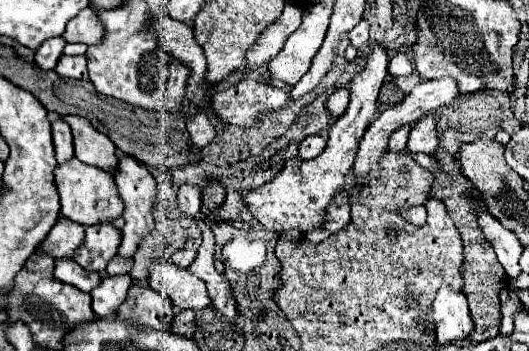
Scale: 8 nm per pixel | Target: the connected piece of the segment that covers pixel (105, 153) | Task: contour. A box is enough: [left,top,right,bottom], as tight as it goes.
[60,115,116,171]

